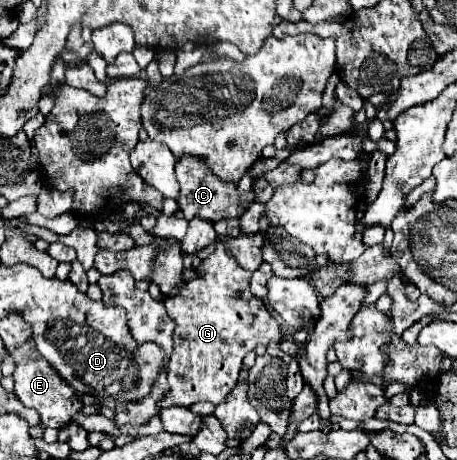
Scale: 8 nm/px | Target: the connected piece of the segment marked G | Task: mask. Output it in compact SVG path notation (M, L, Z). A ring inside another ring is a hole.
M216 240L216 250L200 262L196 268L196 278L182 284L182 288L164 300L164 306L168 310L168 316L174 320L174 354L168 364L168 384L170 392L164 396L164 404L160 408L168 406L192 406L196 402L212 402L214 406L224 402L228 392L236 386L242 360L248 352L252 352L256 346L268 346L270 342L280 342L280 326L266 310L264 302L250 292L250 272L244 272L240 264L236 264L236 258L230 254L228 244L222 240Z

